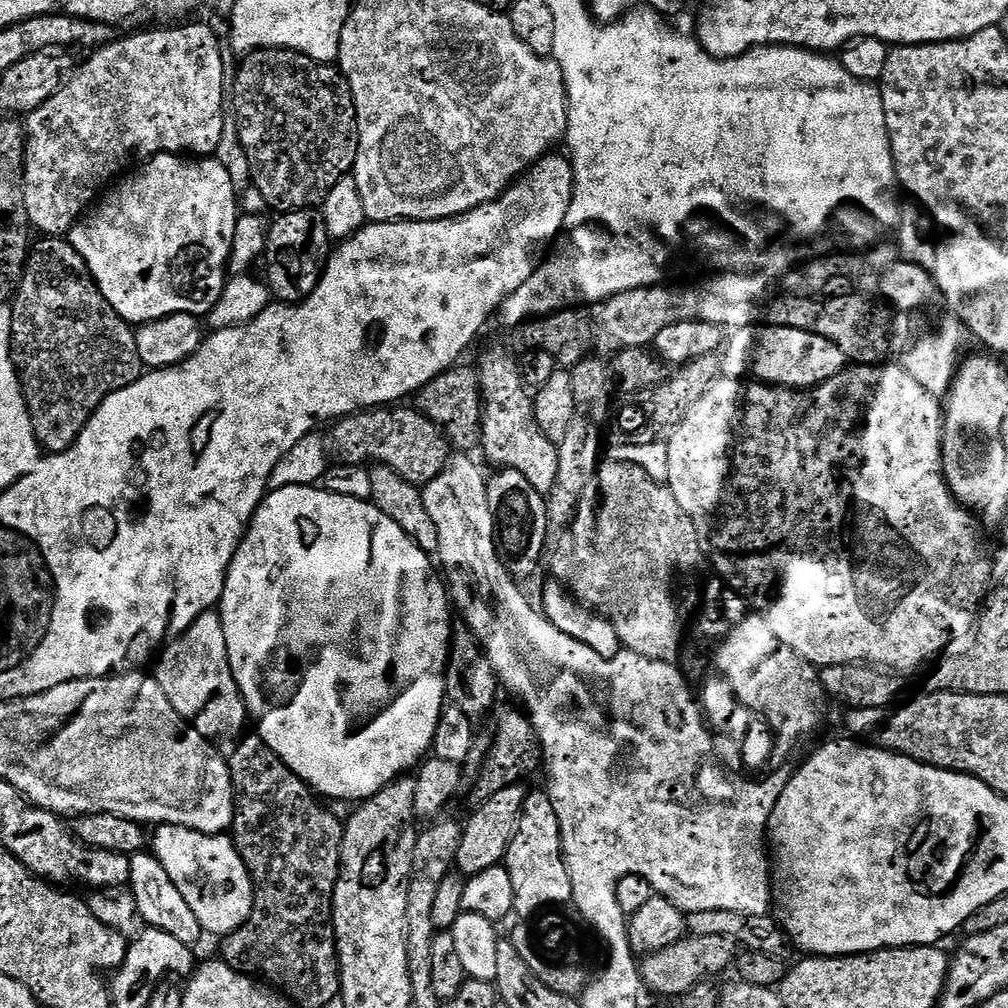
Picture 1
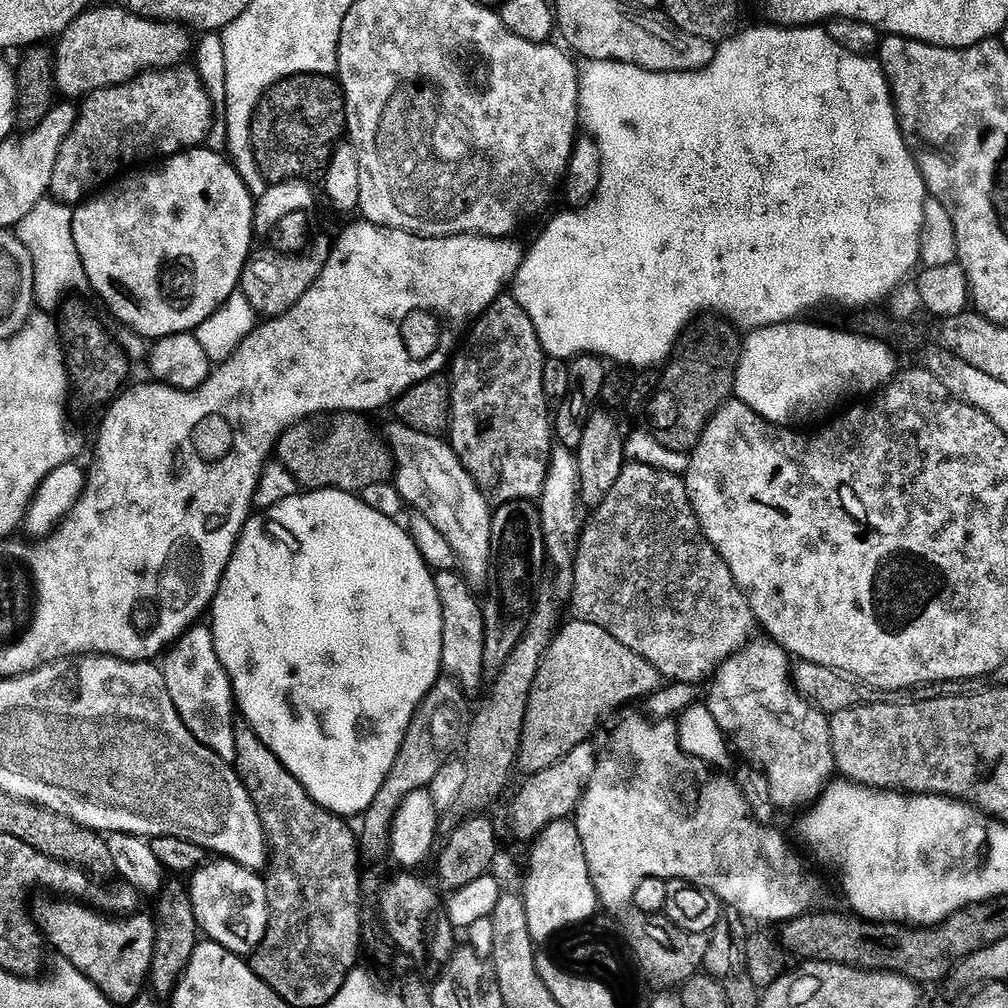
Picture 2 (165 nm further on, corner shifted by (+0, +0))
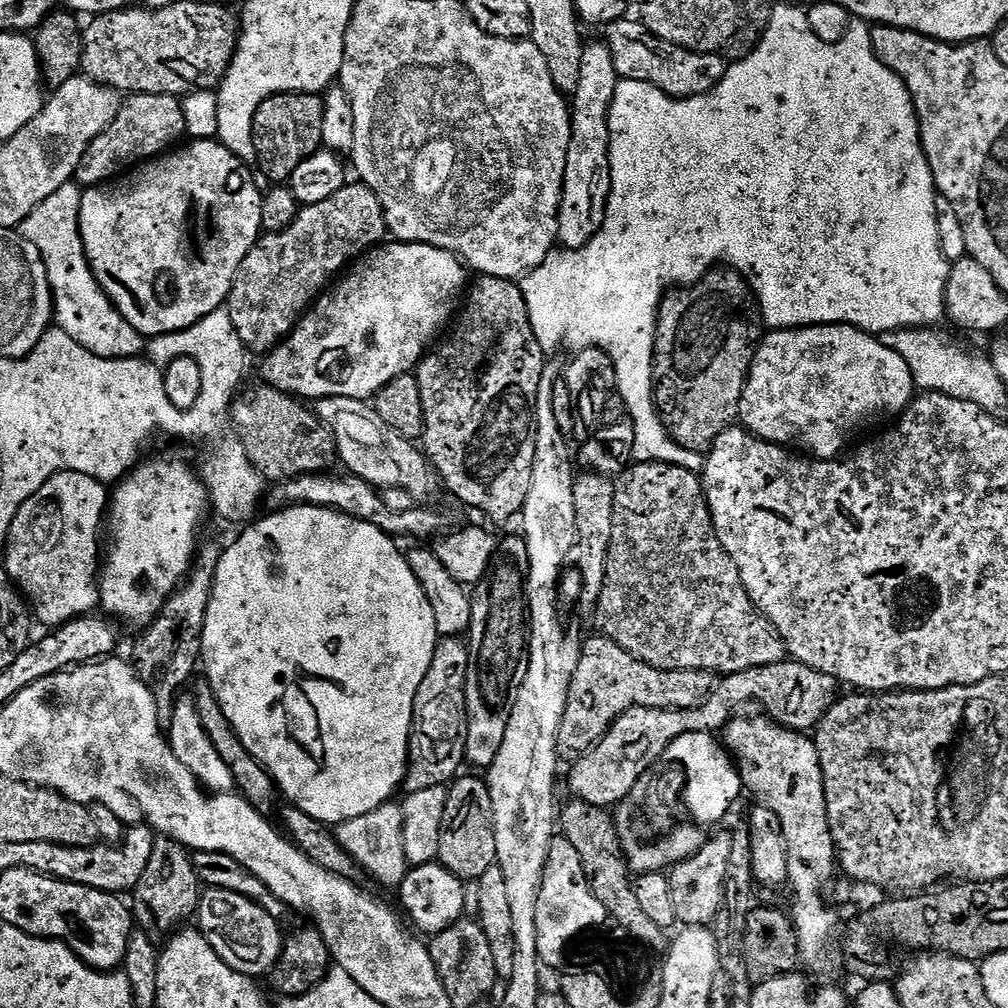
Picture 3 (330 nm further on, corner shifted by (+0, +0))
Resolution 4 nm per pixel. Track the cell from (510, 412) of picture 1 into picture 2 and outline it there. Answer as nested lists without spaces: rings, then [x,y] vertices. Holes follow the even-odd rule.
[[[505,294],[499,296],[474,321],[466,339],[450,361],[450,443],[462,466],[466,466],[466,470],[480,487],[481,494],[493,505],[499,506],[511,500],[536,502],[544,493],[548,464],[552,460],[554,447],[554,420],[550,415],[550,408],[548,412],[550,401],[543,392],[542,372],[545,359],[546,353],[534,330],[534,322],[530,322],[526,310],[518,306],[515,296]]]

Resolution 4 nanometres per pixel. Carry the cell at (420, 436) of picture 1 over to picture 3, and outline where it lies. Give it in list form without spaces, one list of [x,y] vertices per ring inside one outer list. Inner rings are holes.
[[[257,382],[253,388],[245,387],[242,395],[233,403],[231,416],[237,436],[250,458],[252,468],[268,482],[283,482],[293,480],[299,476],[314,476],[324,474],[333,463],[337,463],[336,440],[332,437],[332,430],[327,424],[321,422],[315,411],[307,403],[301,402],[297,397],[286,392],[279,392],[269,384]]]

